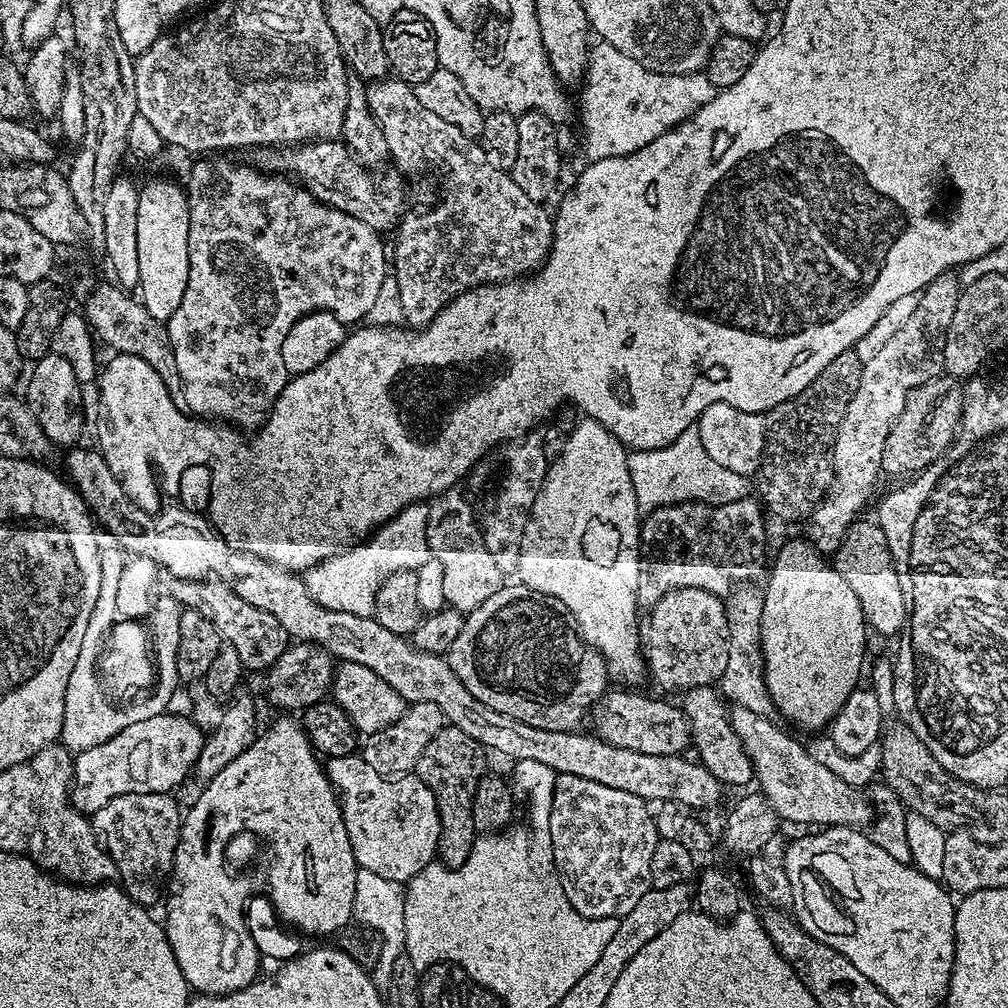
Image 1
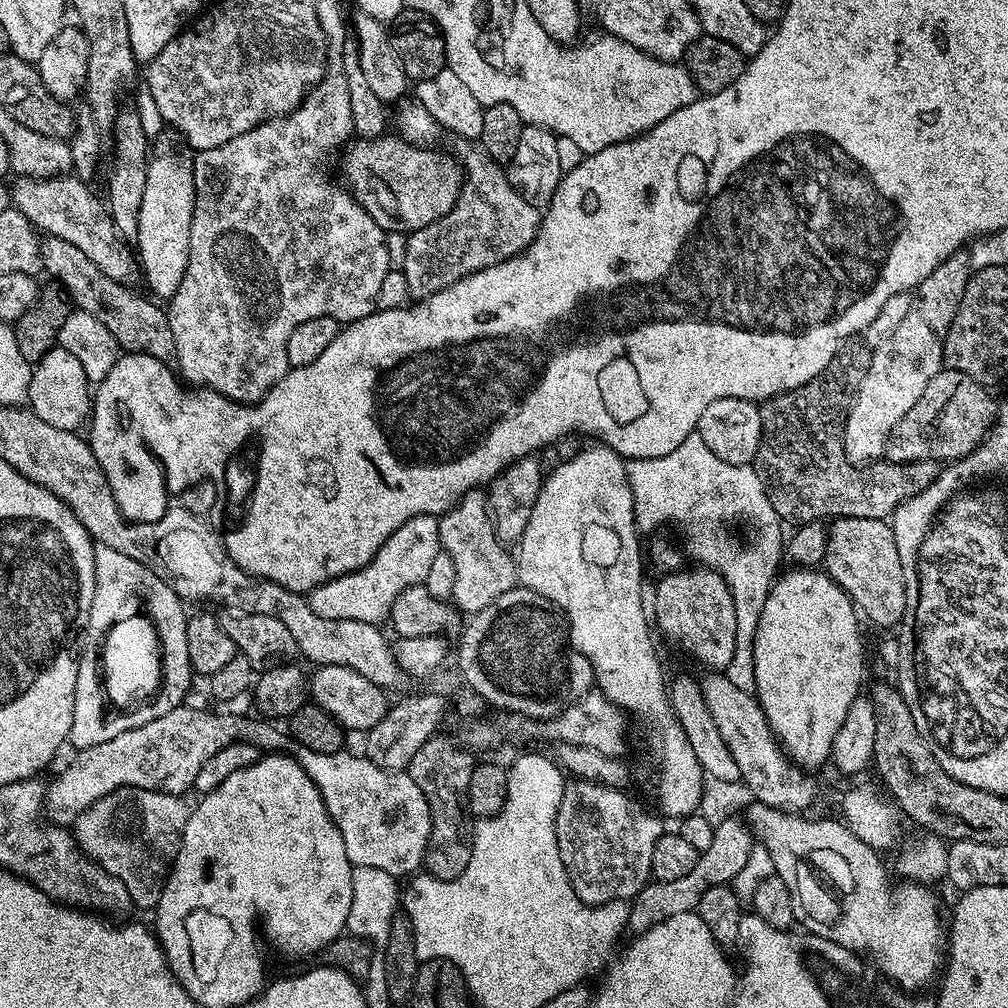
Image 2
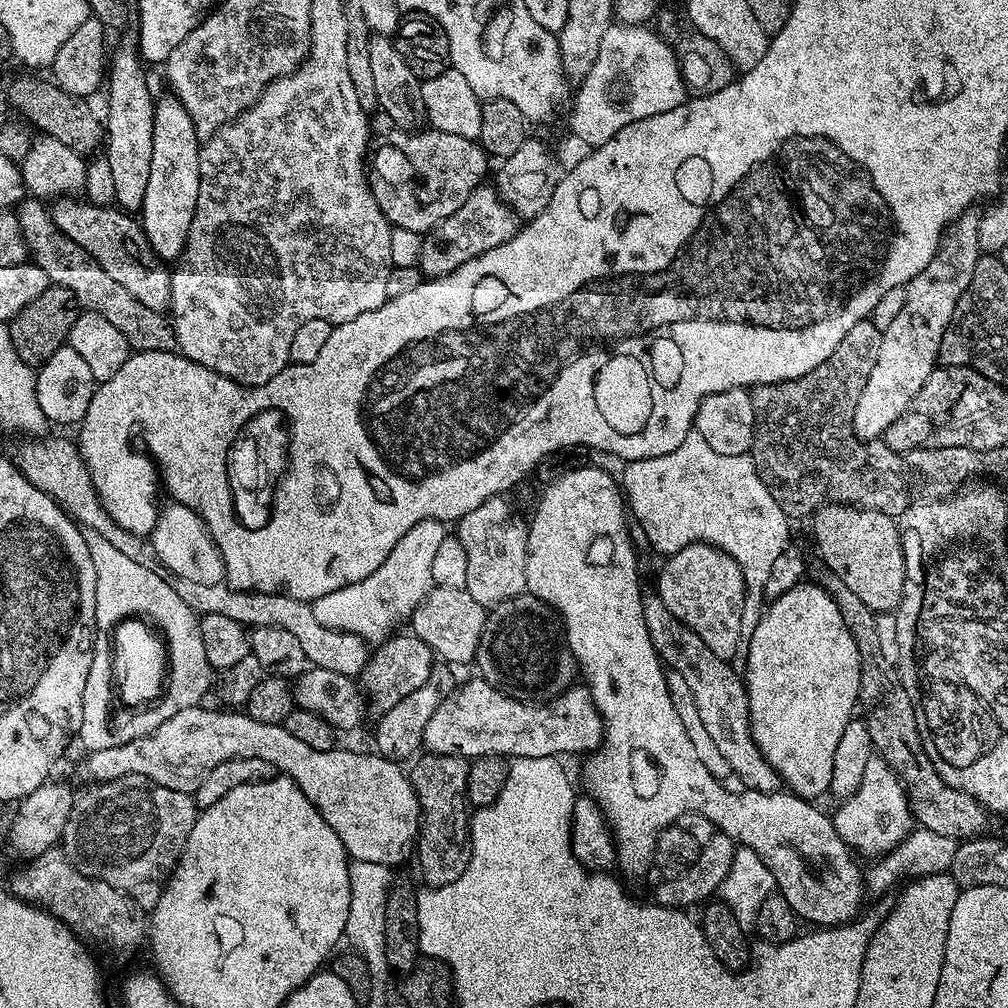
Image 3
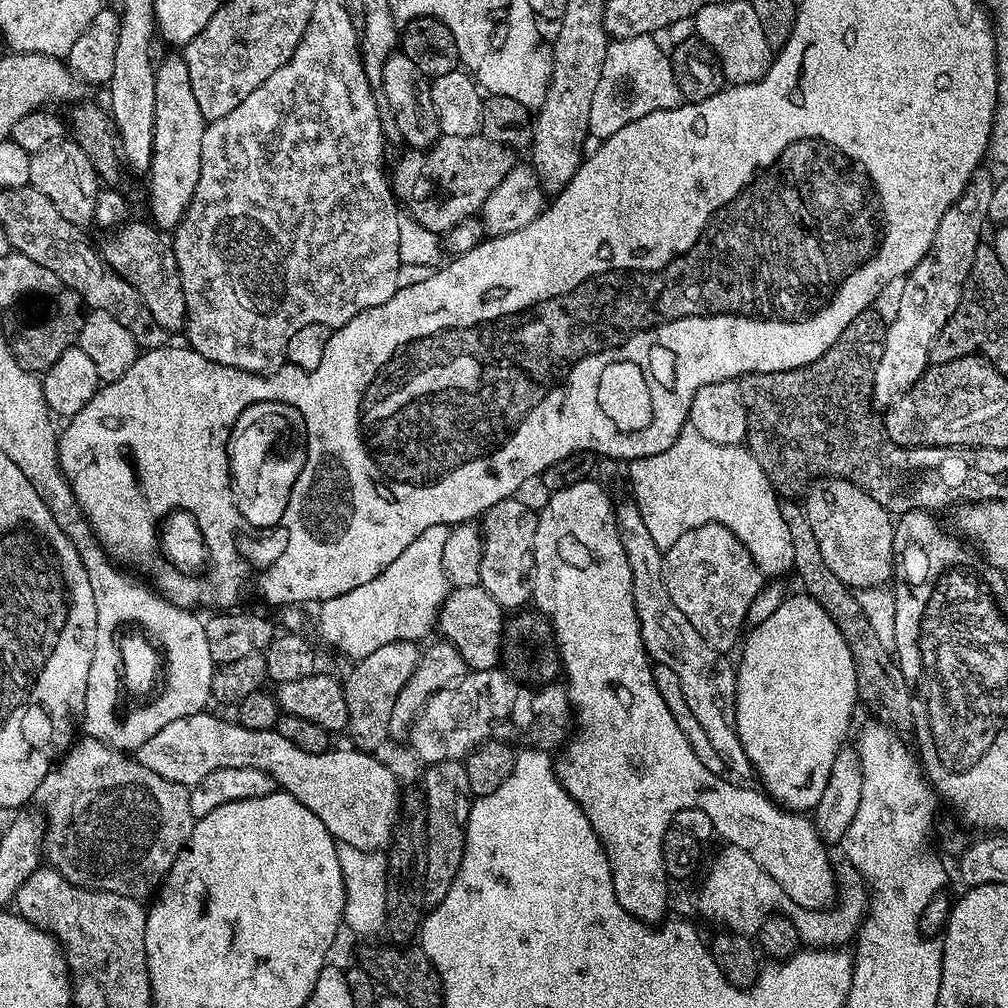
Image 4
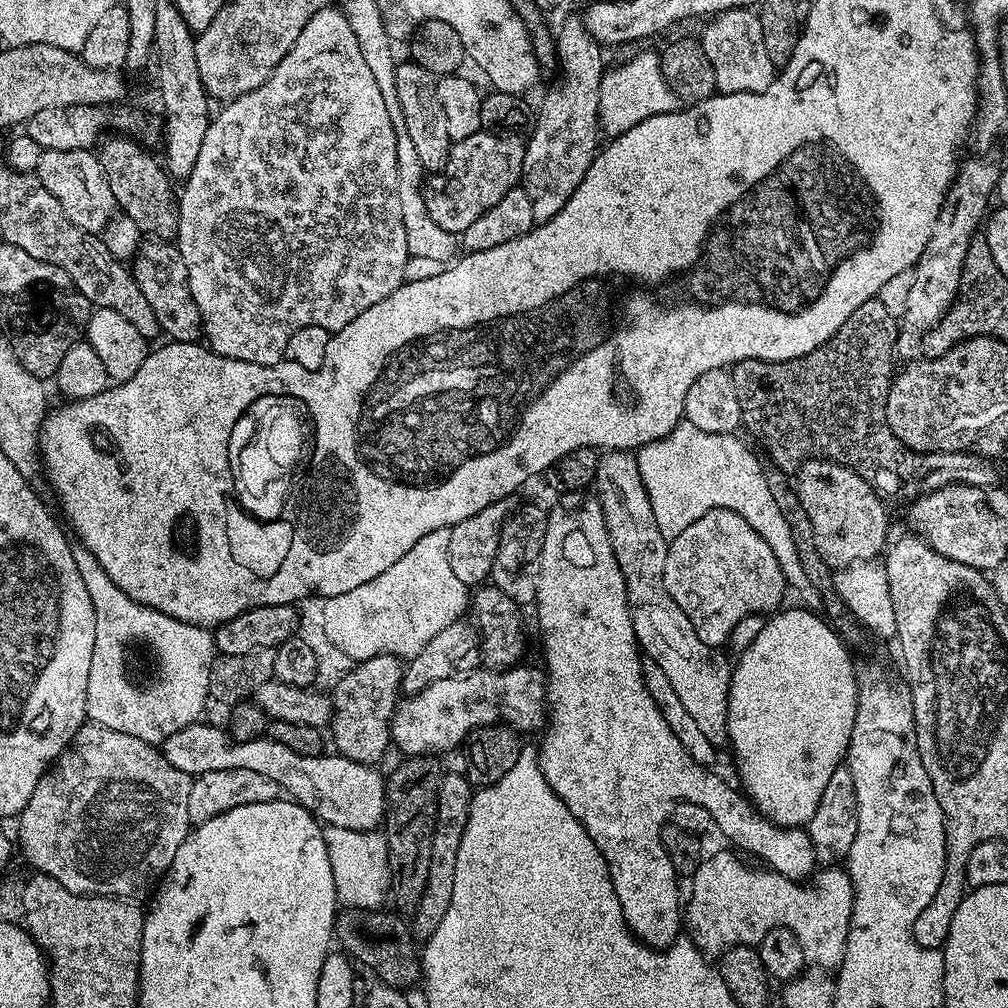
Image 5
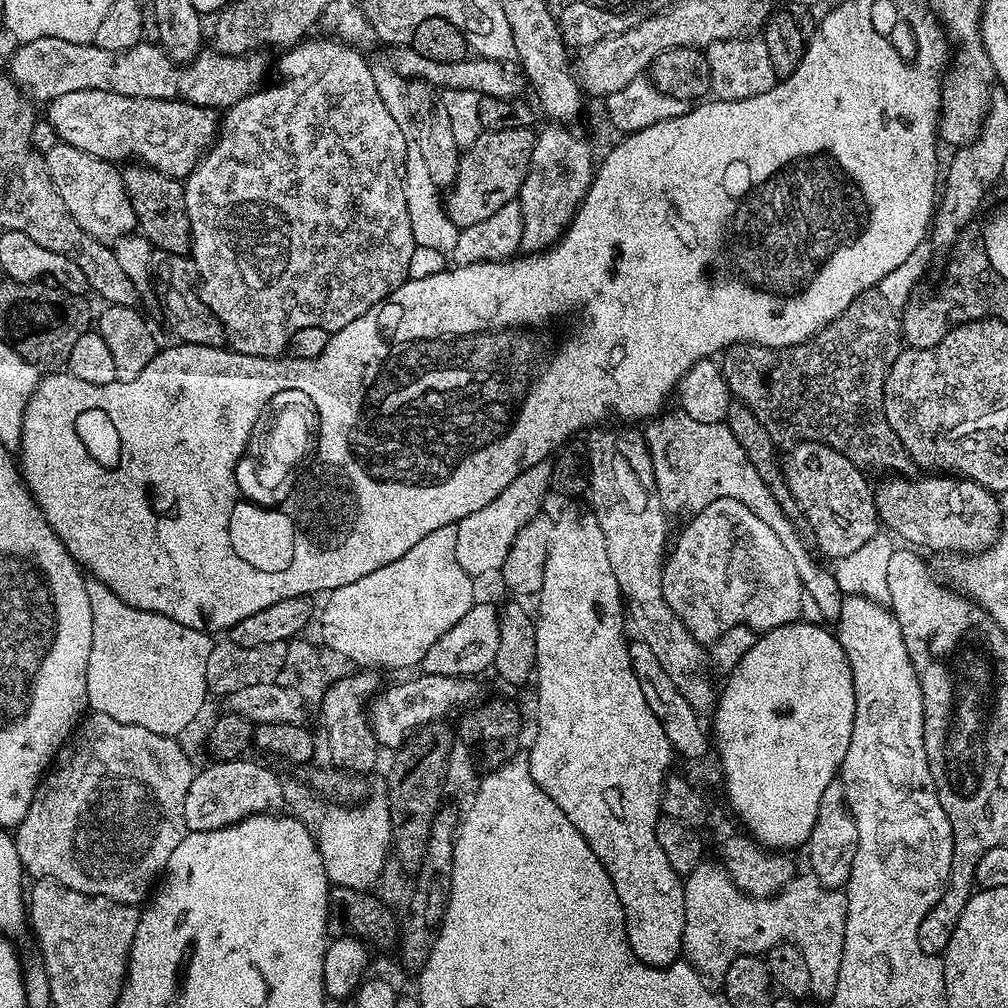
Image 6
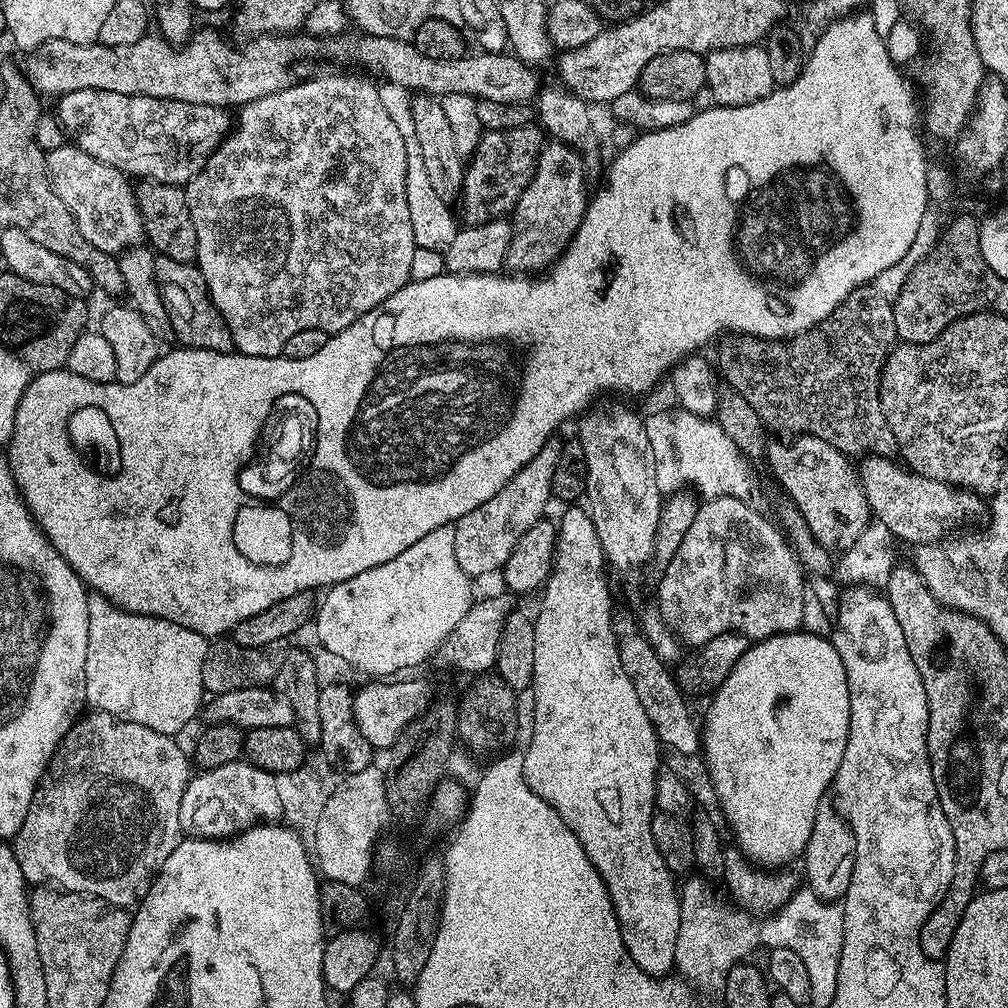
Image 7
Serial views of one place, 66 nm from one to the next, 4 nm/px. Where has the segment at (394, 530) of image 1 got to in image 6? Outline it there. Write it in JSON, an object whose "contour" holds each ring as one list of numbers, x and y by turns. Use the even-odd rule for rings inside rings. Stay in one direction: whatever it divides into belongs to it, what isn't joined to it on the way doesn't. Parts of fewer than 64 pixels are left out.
{"contour":[[456,525,442,526,438,530,430,530,422,542,410,546,402,558,374,570,374,574,366,574,366,578,358,578,358,582,350,582,350,586,338,586,327,593,324,613,319,613,318,624,324,631,324,640,344,660,353,660,356,666,364,670,385,670,384,668,413,668,419,665,420,659,470,610,474,603,472,597,473,577,469,576,462,566,458,566,456,543,458,534]]}

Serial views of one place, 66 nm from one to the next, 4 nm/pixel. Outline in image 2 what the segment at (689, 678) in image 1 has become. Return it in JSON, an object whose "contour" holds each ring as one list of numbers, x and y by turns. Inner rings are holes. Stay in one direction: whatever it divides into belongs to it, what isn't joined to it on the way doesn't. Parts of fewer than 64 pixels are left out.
{"contour":[[696,566,689,572,677,570,659,577,656,584,654,624,668,640,681,644,708,670,727,670,734,655,738,622,734,618,734,598,727,580,714,568]]}

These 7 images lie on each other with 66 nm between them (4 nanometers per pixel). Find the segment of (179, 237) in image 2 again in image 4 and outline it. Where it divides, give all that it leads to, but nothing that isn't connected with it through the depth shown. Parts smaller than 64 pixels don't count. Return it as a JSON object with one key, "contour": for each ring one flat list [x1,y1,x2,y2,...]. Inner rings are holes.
{"contour":[[183,55,168,56,155,69,152,167,146,173,148,204,152,207,151,223,161,230,175,230,190,206,190,198,194,198,194,186,198,186,206,121,202,110,198,110,194,90,190,90,190,74]]}

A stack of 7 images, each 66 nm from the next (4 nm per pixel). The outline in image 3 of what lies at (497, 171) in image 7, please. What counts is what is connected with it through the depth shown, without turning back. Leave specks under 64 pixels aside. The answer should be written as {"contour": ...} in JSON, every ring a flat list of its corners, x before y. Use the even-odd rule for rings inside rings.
{"contour":[[391,130,380,141,375,141,370,156,370,183,382,214,386,214,393,228,427,234,437,228,454,210,458,210,474,194,474,190,485,183,490,157,479,143,470,138,461,138,459,134,446,134,429,131,428,141,424,144,424,132,420,130]]}

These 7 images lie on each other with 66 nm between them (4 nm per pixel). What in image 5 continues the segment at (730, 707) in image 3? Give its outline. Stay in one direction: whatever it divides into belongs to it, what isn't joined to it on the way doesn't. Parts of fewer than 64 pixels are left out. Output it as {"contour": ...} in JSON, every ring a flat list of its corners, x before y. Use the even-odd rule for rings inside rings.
{"contour":[[608,450,600,456,594,495,602,506,610,546,626,582,628,609,641,653,658,662,667,680,674,685,682,707,702,729,702,735,717,750,723,749,728,744,728,695,732,689,733,665,720,648,711,648,698,638,694,626,690,626,690,618,682,614,682,606,666,590,664,571,669,541,654,522,654,510,650,510,650,498,646,486,642,486,642,474,638,474,638,462,631,451]]}

